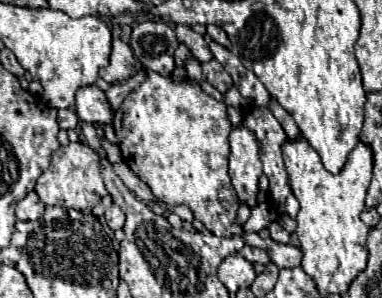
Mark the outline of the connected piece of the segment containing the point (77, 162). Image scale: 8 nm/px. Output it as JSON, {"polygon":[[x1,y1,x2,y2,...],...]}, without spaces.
{"polygon":[[71,142,69,146,61,146,51,156,51,166,45,170,35,186,37,196,47,206,65,206,75,208,81,212,93,210,103,196,107,196,101,170,99,170,99,156,83,142]]}

